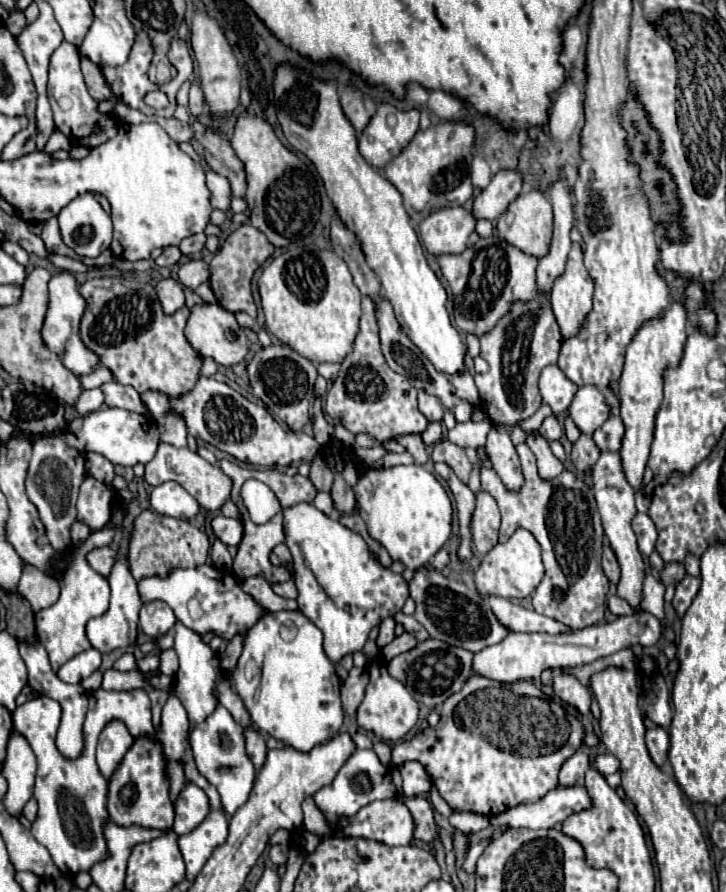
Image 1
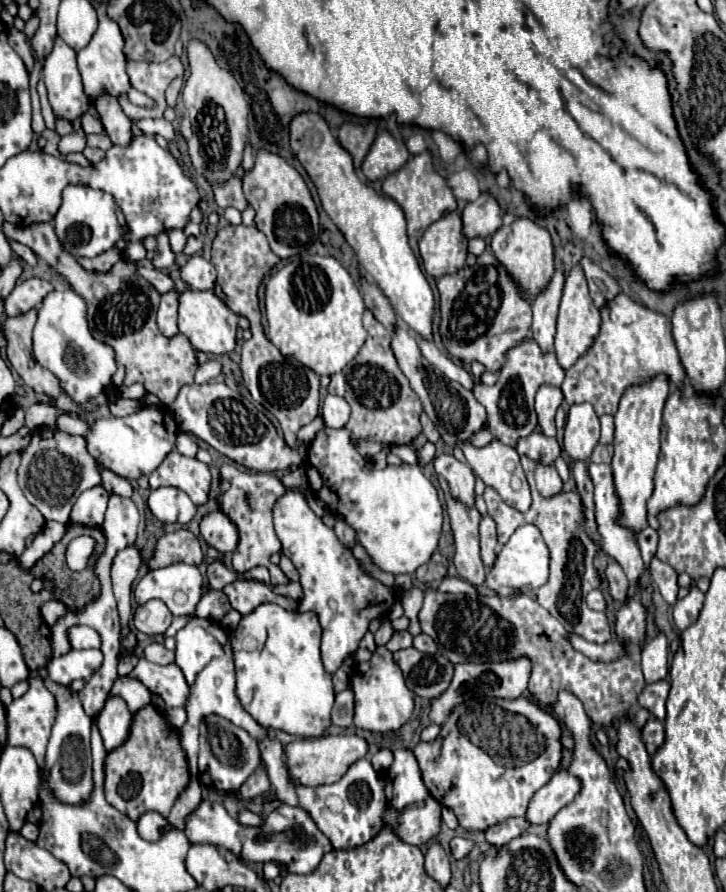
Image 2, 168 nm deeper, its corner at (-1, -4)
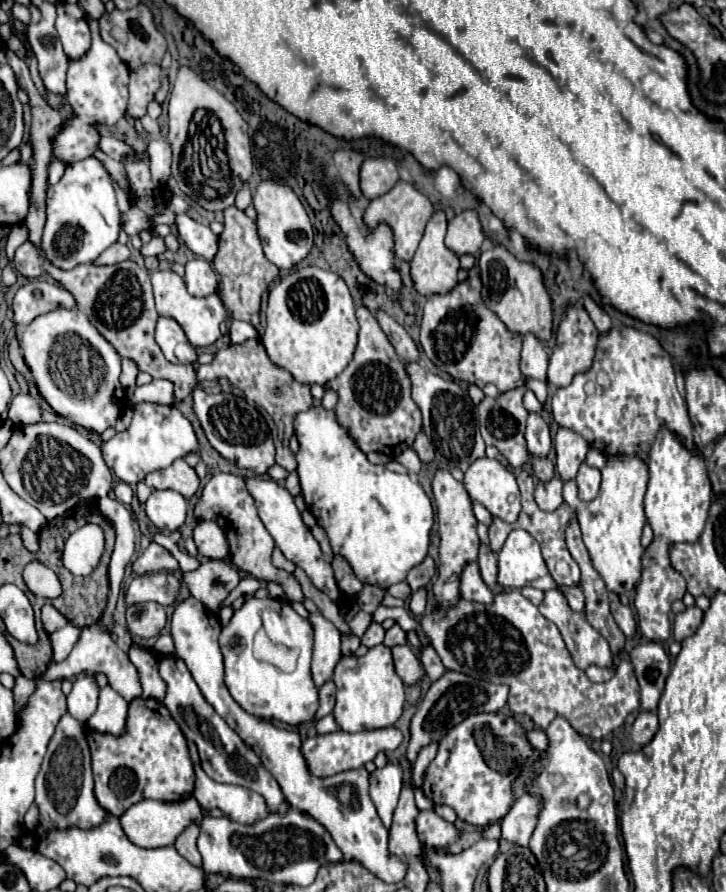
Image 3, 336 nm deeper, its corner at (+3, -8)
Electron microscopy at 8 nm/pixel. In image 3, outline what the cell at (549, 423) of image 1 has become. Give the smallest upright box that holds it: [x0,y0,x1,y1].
[530,457,554,483]

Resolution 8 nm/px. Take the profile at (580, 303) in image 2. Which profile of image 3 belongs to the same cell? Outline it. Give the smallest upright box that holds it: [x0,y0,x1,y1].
[548,305,598,387]

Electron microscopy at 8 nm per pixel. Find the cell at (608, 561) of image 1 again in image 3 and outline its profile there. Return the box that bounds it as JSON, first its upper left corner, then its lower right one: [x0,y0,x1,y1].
[610,593,636,639]

